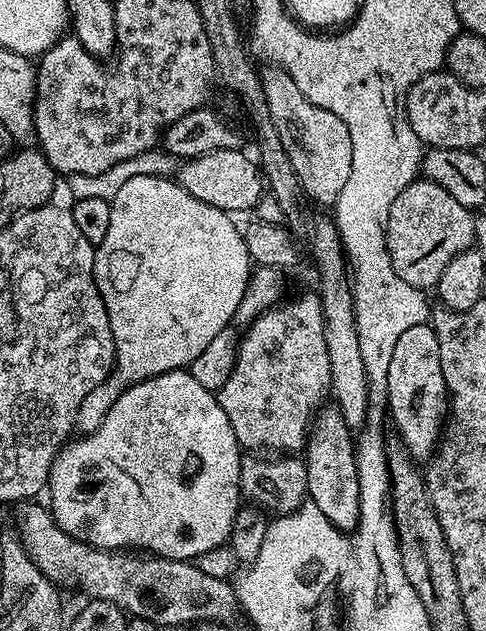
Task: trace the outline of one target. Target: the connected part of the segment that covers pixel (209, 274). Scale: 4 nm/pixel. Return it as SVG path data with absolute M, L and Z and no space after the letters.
M134 176L134 180L126 180L126 184L118 188L110 201L110 228L102 244L95 247L92 277L106 304L106 316L110 316L116 361L104 382L93 388L78 407L76 426L84 432L96 430L98 424L102 424L106 412L110 412L118 396L129 386L171 370L191 367L210 340L229 327L231 322L228 321L233 321L248 287L250 273L248 249L241 227L232 223L233 215L202 204L202 200L190 196L190 192L172 178Z

